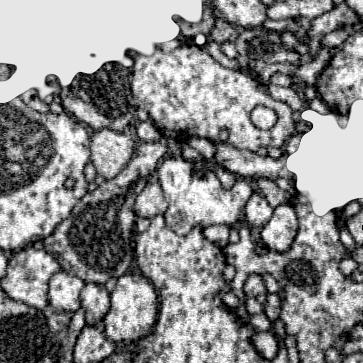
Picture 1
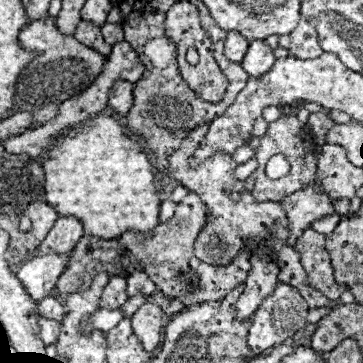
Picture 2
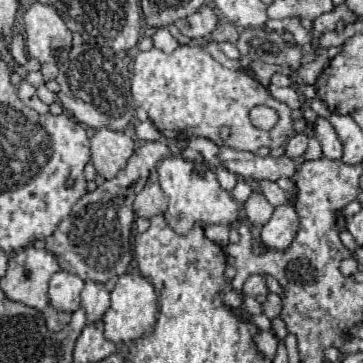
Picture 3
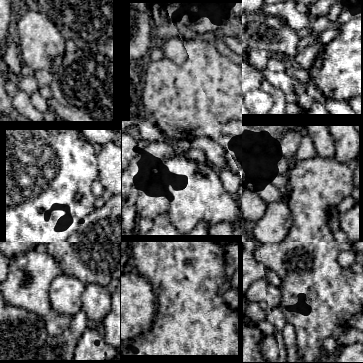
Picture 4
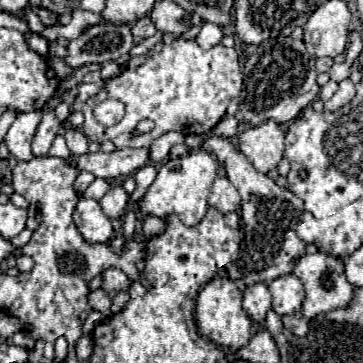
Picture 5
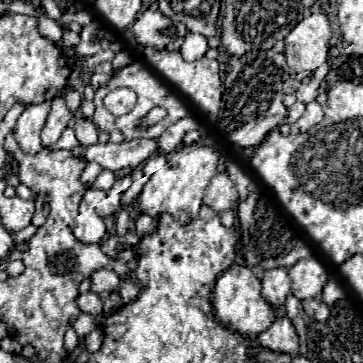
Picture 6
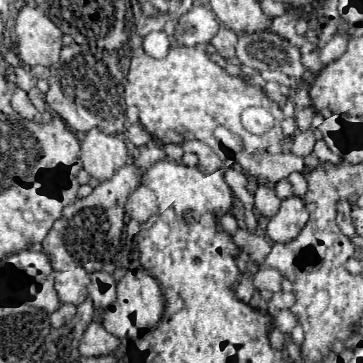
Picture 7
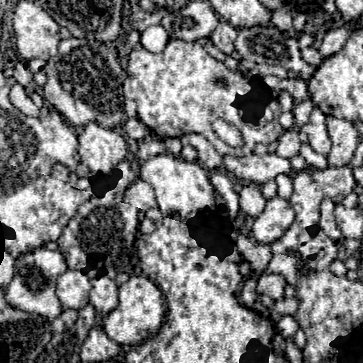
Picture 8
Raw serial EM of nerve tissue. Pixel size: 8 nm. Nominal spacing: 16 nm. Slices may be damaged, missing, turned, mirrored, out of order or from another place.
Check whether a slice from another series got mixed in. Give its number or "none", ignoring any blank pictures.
2

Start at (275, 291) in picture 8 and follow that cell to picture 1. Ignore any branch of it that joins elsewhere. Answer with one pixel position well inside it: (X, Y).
(255, 286)

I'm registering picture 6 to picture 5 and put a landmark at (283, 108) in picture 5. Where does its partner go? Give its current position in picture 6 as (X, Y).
(248, 132)

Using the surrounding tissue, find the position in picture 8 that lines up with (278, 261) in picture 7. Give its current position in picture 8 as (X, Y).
(279, 267)

